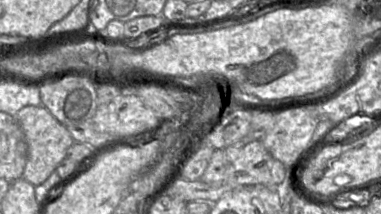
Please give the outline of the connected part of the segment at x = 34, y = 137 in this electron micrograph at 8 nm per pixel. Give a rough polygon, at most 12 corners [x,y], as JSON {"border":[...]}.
{"border":[[43,105],[16,119],[27,143],[22,178],[40,185],[74,140]]}

